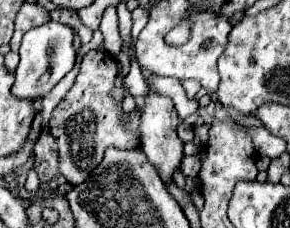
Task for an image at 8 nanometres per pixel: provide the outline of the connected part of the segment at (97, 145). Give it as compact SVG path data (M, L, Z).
M88 51L82 59L80 73L76 77L74 87L66 93L66 97L56 105L48 127L54 135L60 149L60 171L70 185L78 185L90 177L92 169L102 161L104 151L108 147L116 149L138 149L140 141L134 135L138 129L138 111L130 113L130 123L122 125L122 109L112 99L110 91L116 79L116 59L112 55L100 51Z

